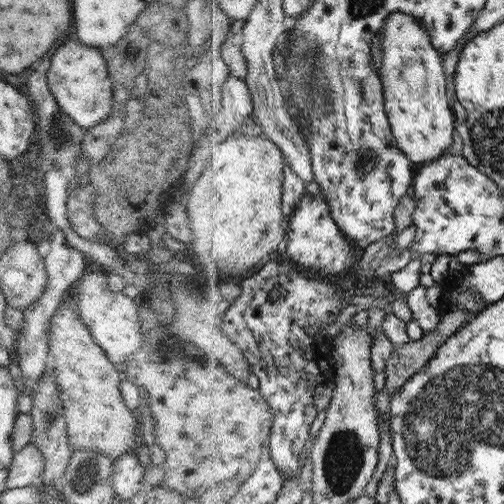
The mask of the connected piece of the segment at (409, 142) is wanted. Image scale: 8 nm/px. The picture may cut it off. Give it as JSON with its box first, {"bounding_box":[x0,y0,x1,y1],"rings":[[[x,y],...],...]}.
{"bounding_box":[382,12,458,165],"rings":[[[406,12],[390,15],[382,33],[385,101],[399,145],[420,165],[438,160],[454,148],[458,127],[455,115],[457,105],[448,94],[443,53],[434,46],[422,20]]]}

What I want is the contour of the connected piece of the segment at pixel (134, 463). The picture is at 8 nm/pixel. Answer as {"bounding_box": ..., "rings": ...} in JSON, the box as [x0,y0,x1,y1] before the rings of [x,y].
{"bounding_box":[113,451,145,499],"rings":[[[136,451],[121,454],[113,462],[113,490],[115,495],[123,499],[130,499],[145,487],[143,466],[136,457]]]}

